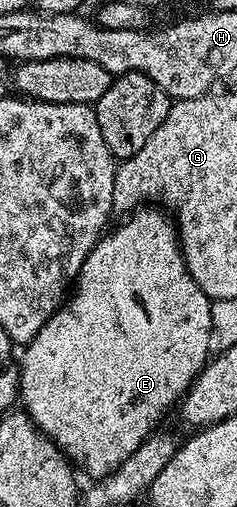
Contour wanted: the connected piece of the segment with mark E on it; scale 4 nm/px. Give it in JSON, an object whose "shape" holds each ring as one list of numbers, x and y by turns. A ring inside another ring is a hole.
{"shape":[[138,209,123,219,126,220,114,232,111,230,103,234,102,238,95,243,88,257,83,261,82,267,76,272,78,284,75,287,73,284,72,294,55,311,54,316,44,324,40,333,36,333,33,341,25,344,23,351,26,352,22,355,22,363,20,362,21,406,30,416,30,420,38,426,39,431,70,460,71,464,79,468,82,466,91,475,89,478,94,481,102,479,105,475,111,475,121,463,128,461,128,457,132,457,132,453,136,453,136,449,140,449,142,442,149,435,153,435,161,424,158,422,161,421,162,414,173,403,175,406,181,400,212,355,210,349,212,317,209,315,212,300,204,293,204,289,200,289,200,285,196,285,196,281,192,281,188,273,186,258,182,256,177,226,160,209]]}

